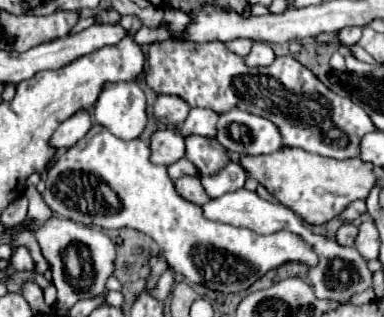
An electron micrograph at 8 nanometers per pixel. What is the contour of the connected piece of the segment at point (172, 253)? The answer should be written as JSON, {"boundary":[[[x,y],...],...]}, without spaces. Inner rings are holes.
{"boundary":[[[93,124],[93,128],[81,138],[75,146],[71,146],[63,156],[57,158],[55,164],[51,164],[47,172],[47,188],[43,192],[45,204],[63,218],[81,222],[81,224],[93,224],[101,228],[135,228],[151,236],[161,246],[161,256],[169,264],[169,268],[187,278],[187,282],[201,284],[205,288],[217,290],[217,292],[243,292],[247,290],[255,280],[259,280],[265,272],[271,268],[277,268],[289,260],[303,262],[307,266],[317,264],[317,256],[305,240],[299,236],[293,236],[291,232],[275,232],[275,234],[257,234],[249,228],[233,228],[229,224],[213,222],[203,216],[201,206],[181,198],[173,186],[173,180],[167,176],[165,166],[157,166],[149,160],[151,150],[149,144],[135,138],[135,140],[121,140],[113,136],[107,128],[101,128],[99,124]],[[107,186],[115,194],[101,194],[107,192]]]}

